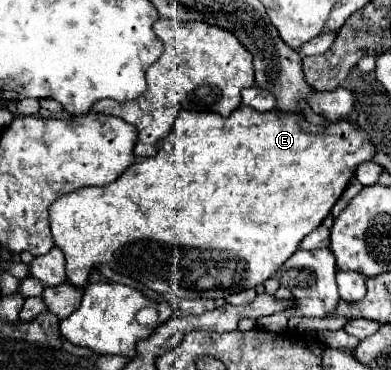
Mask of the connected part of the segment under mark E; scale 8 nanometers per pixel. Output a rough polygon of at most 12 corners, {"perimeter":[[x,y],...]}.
{"perimeter":[[179,111],[49,207],[67,283],[265,283],[375,147],[347,121]]}

